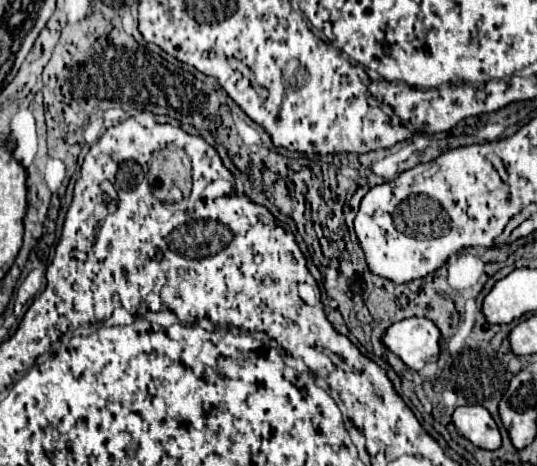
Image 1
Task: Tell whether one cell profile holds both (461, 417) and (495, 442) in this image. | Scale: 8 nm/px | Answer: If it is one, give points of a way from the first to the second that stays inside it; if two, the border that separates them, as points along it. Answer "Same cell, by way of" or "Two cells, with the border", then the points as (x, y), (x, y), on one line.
Same cell, by way of (479, 428)

